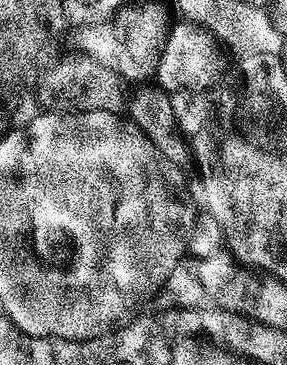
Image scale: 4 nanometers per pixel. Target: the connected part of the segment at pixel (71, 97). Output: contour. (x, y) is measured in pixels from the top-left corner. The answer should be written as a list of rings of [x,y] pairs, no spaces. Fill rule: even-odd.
[[[78,57],[82,59],[62,59],[55,67],[50,67],[42,75],[42,80],[38,83],[38,99],[43,103],[45,110],[50,113],[69,113],[72,111],[103,111],[104,113],[112,113],[113,115],[122,115],[128,107],[128,90],[127,84],[112,69],[108,69],[104,65],[100,65],[94,59],[89,57]]]

